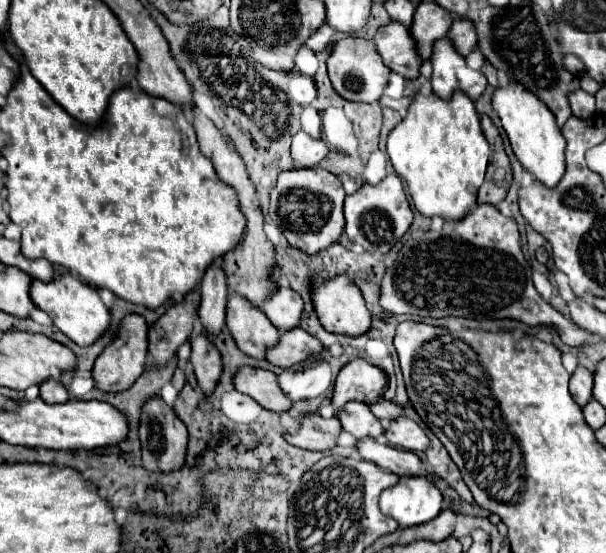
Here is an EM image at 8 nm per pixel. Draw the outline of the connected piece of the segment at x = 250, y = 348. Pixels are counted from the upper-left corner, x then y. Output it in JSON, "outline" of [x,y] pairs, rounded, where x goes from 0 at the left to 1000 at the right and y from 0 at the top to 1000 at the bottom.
{"outline":[[[378,532],[375,593],[384,600],[394,633],[424,651],[437,651],[441,633],[460,618],[460,597],[431,561],[408,553],[394,532]]]}

